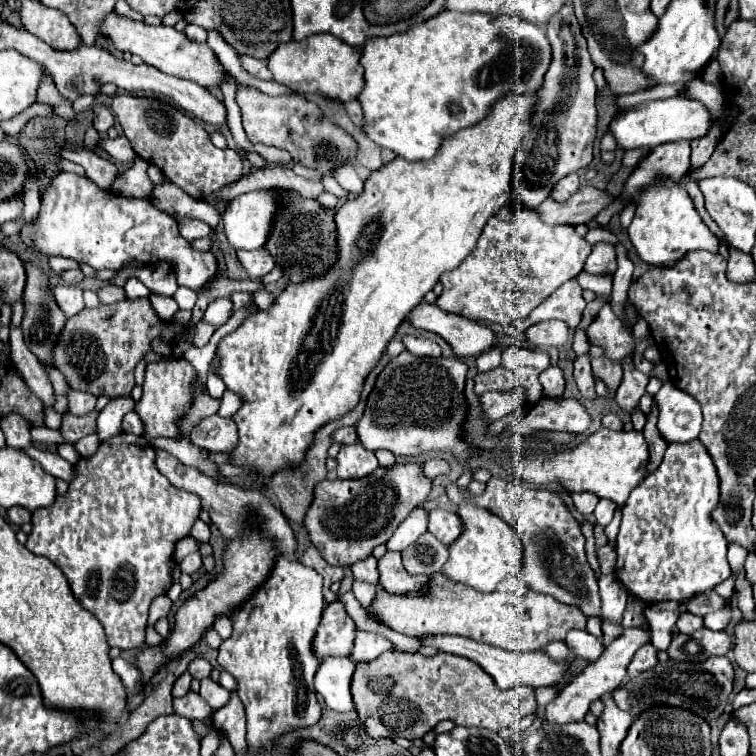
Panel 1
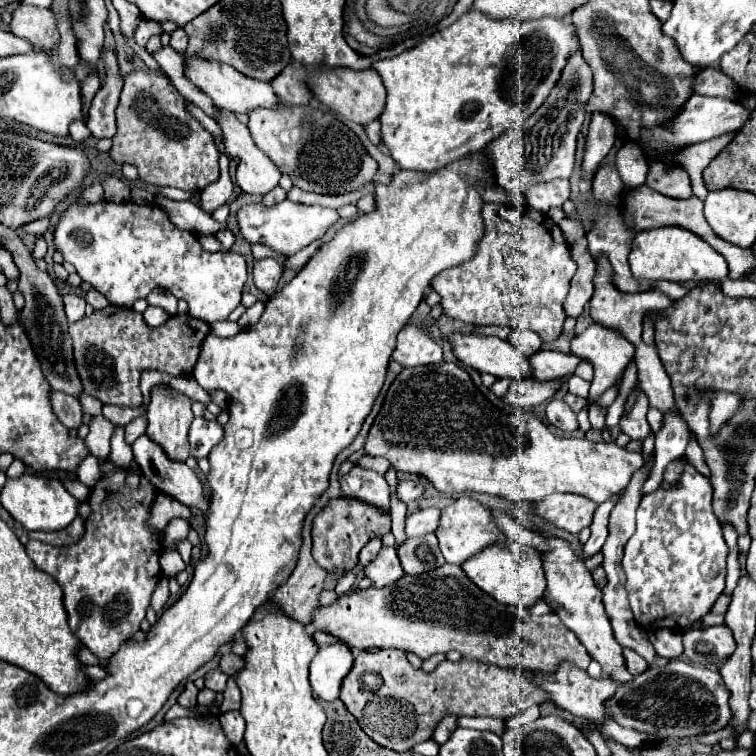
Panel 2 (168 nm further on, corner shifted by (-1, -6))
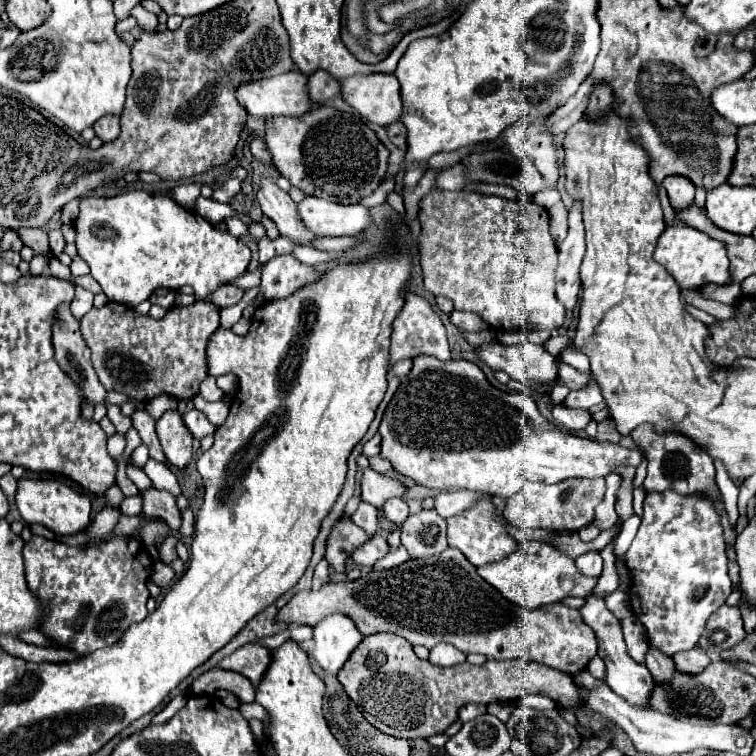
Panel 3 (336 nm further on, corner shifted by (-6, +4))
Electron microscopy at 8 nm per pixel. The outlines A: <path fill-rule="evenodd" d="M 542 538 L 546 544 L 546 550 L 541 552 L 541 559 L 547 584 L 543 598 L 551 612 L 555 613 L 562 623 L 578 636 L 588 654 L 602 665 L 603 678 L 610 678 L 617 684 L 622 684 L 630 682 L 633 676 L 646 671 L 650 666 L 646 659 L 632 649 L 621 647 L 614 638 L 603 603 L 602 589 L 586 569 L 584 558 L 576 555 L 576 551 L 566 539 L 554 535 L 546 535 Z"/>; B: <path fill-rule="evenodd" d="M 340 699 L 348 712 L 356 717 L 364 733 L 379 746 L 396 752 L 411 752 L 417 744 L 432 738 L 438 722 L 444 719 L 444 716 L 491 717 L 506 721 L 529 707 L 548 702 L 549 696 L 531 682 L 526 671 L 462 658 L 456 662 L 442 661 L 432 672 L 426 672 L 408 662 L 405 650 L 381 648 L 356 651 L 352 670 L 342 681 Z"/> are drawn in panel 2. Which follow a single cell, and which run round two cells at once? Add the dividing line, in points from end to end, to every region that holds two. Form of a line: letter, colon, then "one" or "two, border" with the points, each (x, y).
A: two, border (623, 648), (624, 666), (633, 675)
B: one

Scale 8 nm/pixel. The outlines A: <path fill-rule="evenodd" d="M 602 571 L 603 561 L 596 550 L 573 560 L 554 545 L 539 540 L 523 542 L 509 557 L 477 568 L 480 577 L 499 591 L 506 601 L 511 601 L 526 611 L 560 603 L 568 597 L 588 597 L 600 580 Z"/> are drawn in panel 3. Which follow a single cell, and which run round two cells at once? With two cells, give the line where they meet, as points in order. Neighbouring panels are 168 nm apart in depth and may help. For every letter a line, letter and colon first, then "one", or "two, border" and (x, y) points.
A: two, border (574, 560), (574, 564), (580, 572), (593, 576), (597, 580)

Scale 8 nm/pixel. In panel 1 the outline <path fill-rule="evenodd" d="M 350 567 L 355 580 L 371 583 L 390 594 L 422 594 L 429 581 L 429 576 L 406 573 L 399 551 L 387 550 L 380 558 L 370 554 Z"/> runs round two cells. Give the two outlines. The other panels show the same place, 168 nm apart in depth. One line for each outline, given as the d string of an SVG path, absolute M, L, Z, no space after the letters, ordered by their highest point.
M387 550L378 558L378 587L390 594L422 594L429 576L413 576L406 573L399 551Z
M370 554L361 559L361 561L357 561L353 566L350 566L354 579L378 586L377 561L378 558Z

